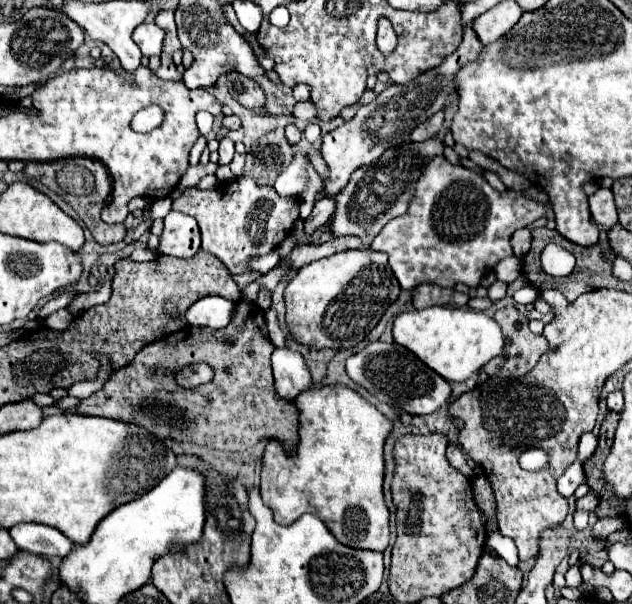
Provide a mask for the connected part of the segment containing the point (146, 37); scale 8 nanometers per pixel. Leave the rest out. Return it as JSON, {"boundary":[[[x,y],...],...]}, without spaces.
{"boundary":[[[143,22],[133,32],[133,40],[141,48],[141,52],[143,52],[145,58],[161,56],[163,38],[165,38],[165,32],[155,22]]]}

